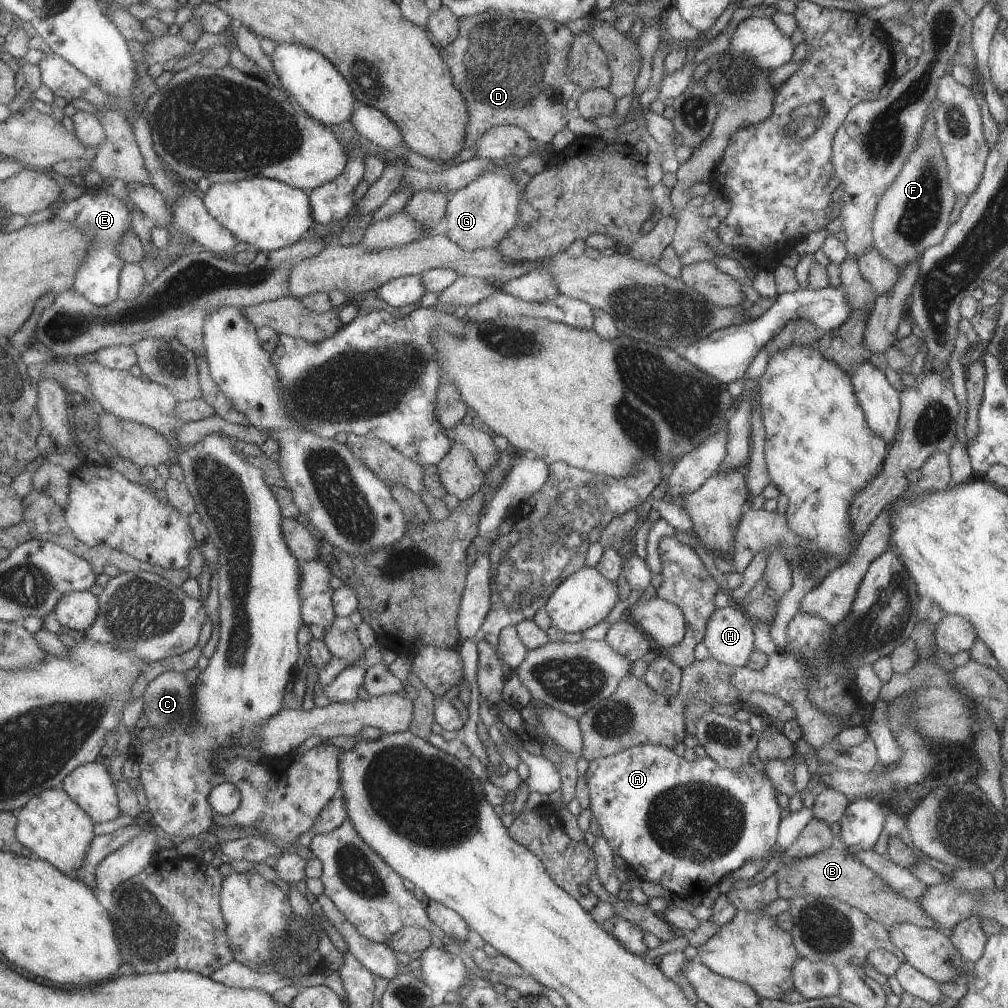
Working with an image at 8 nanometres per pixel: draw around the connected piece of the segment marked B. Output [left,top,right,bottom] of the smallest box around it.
[774,844,938,930]

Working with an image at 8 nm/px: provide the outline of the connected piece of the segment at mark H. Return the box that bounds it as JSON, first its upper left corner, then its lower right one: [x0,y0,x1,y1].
[702,605,754,667]

